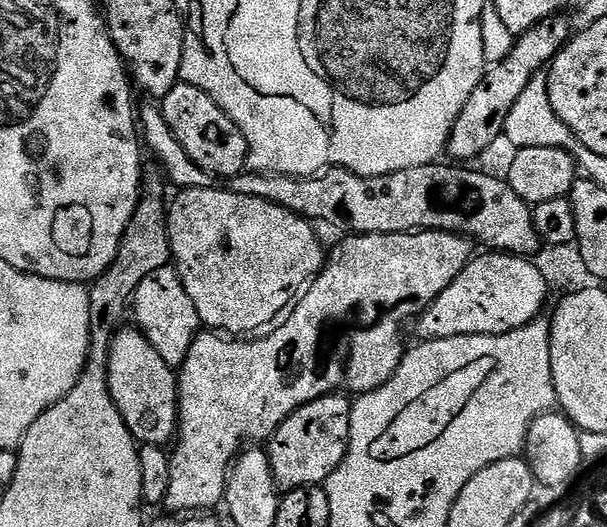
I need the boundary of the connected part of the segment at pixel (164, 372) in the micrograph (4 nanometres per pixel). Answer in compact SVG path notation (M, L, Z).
M125 326L117 333L109 355L111 398L119 414L123 414L123 422L127 422L131 434L142 445L165 446L176 437L177 377L174 365L163 362L136 327Z

